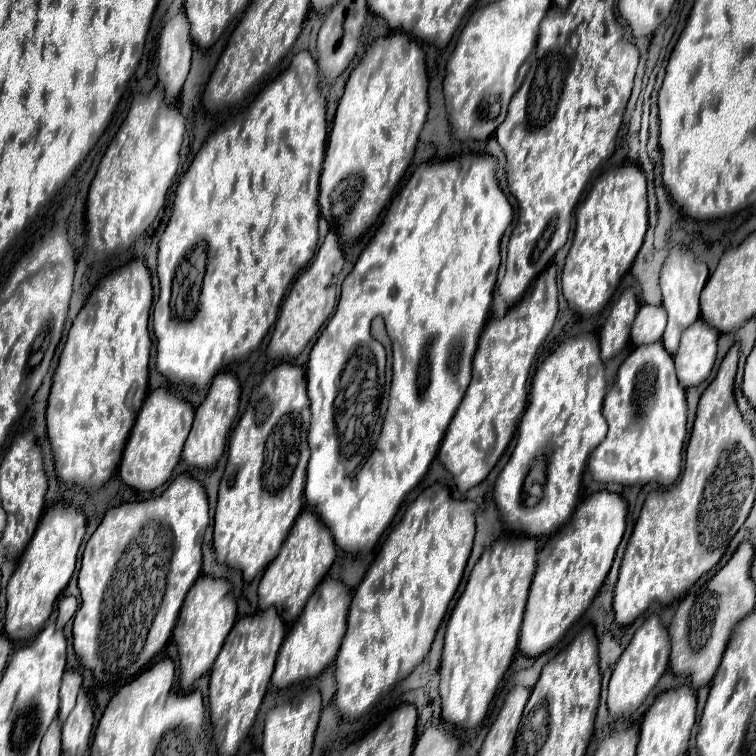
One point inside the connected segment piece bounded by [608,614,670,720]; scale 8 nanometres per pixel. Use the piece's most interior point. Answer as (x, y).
(645, 659)

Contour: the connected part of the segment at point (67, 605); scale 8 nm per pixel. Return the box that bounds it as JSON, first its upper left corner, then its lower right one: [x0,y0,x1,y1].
[58,596,78,628]

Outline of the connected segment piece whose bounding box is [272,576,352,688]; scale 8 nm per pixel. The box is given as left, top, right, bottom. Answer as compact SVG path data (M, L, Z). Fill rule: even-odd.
M330 576L322 580L322 584L310 596L302 616L292 626L292 630L288 632L280 648L276 668L272 674L274 688L286 688L300 680L316 678L334 662L338 648L342 644L342 636L346 634L346 616L348 616L350 602L352 602L350 590L340 580L330 578Z

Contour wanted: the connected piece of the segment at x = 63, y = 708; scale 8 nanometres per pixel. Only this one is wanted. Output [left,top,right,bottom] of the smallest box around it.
[58,670,82,722]

